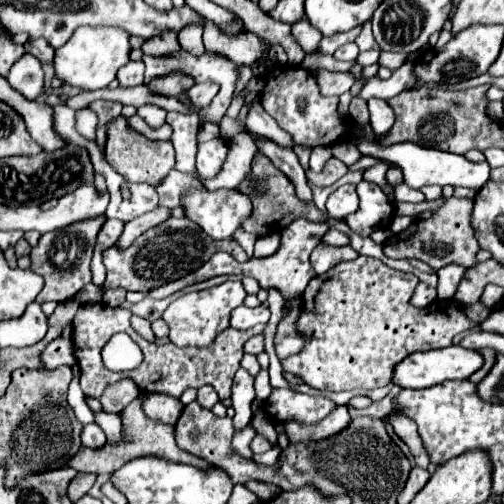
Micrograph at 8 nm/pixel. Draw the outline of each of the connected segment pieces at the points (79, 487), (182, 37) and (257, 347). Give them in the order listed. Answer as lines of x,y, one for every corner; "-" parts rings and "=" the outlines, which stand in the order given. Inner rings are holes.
76,474
76,478
72,478
72,482
70,482
68,498
70,500
82,498
94,486
94,480
96,480
96,474
=
188,26
178,34
178,42
182,44
184,50
192,56
202,56
204,54
204,44
202,44
202,32
198,32
196,26
=
252,336
246,344
244,344
244,352
248,354
260,354
264,350
264,336

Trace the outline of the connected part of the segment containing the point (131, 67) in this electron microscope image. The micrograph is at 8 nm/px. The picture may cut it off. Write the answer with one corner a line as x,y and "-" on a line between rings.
128,62
126,66
122,66
118,70
118,80
120,80
122,88
142,84
144,82
144,66
142,66
142,62

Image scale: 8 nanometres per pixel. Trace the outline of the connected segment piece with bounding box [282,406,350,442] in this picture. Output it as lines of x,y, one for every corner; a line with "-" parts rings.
346,406
334,408
322,422
316,422
314,426
298,426
296,422
282,424
286,434
290,436
290,442
304,442
304,440
322,440
328,438
340,430
344,430
350,422
350,414

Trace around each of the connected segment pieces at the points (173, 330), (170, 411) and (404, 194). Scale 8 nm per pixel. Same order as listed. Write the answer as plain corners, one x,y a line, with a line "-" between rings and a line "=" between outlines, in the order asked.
228,280
220,286
200,290
200,292
188,292
180,296
162,314
162,320
170,328
170,340
176,346
200,346
200,348
210,346
214,338
230,326
230,314
236,306
242,306
244,298
246,298
246,292
240,280
=
148,394
144,398
142,406
144,406
144,412
148,418
168,422
168,424
176,424
176,420
180,418
180,412
184,408
178,398
170,398
166,394
=
394,184
392,190
394,190
394,200
396,202
422,202
422,200
426,200
420,190
412,190
406,184

